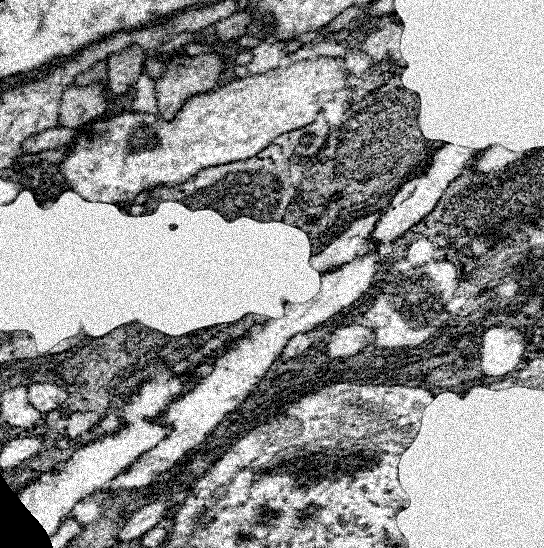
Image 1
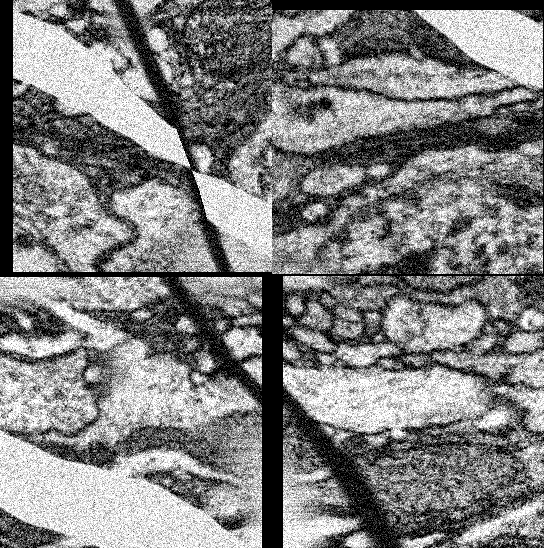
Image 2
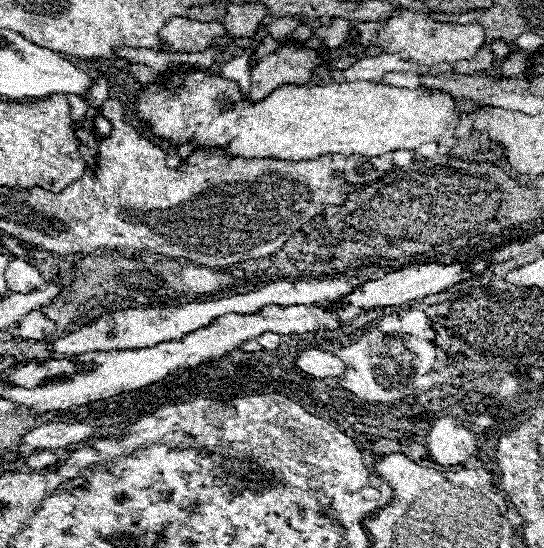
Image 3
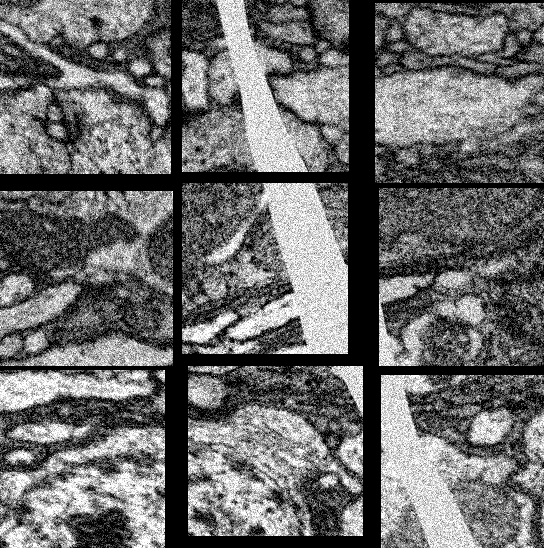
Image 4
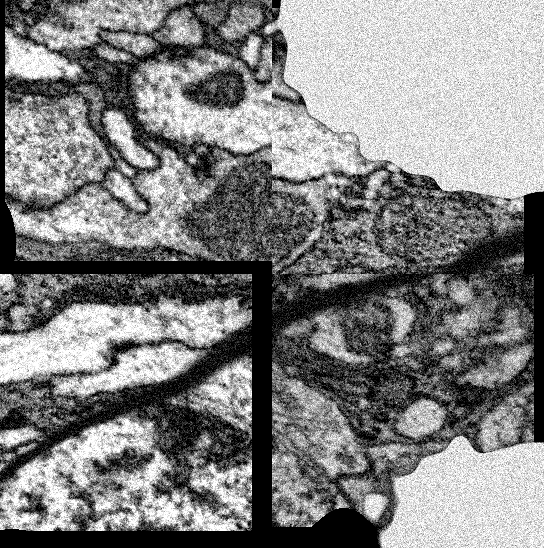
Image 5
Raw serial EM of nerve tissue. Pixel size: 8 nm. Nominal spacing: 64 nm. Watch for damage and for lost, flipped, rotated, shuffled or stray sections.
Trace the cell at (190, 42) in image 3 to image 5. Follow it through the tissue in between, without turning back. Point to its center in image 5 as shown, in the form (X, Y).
(182, 28)

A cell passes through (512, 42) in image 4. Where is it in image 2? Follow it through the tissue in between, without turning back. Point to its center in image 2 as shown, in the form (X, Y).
(489, 339)

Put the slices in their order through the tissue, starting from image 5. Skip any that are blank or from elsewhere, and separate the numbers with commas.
5, 1, 3, 2, 4

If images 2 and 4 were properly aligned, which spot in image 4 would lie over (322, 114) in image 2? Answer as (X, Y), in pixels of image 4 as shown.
(19, 386)

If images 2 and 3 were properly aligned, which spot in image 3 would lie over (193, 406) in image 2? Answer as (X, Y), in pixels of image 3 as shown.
(166, 188)

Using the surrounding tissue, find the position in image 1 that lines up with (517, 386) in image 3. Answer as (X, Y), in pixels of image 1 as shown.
(543, 255)

